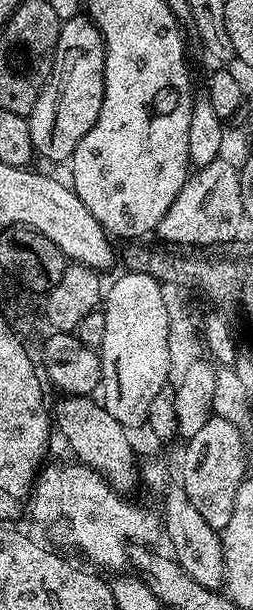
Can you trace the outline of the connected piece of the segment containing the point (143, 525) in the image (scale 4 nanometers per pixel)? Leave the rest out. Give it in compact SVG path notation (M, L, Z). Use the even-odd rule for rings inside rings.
M48 462L40 470L29 500L29 515L31 511L32 517L51 527L53 534L63 534L64 541L69 546L76 547L88 559L88 564L96 563L91 564L96 568L126 568L129 563L129 544L151 545L158 535L160 537L160 516L156 512L155 516L147 507L126 503L123 500L126 498L114 491L86 463L70 462L64 467L59 463Z

